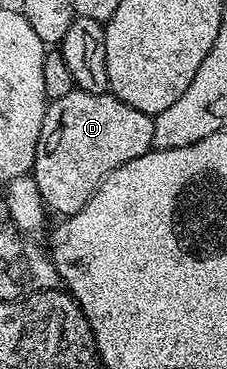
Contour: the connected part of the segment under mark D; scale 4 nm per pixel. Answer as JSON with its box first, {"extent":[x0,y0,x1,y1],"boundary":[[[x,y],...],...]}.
{"extent":[31,88,154,216],"boundary":[[[74,88],[67,96],[59,96],[46,105],[31,173],[42,203],[52,213],[54,210],[61,214],[57,216],[68,216],[79,212],[91,200],[101,181],[115,168],[151,149],[154,145],[150,115],[131,108],[131,104],[123,104],[111,93],[96,94]]]}

